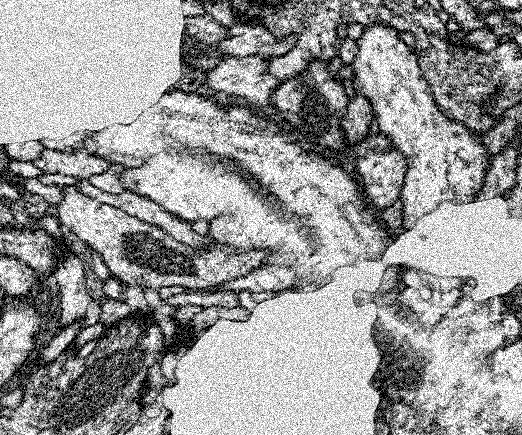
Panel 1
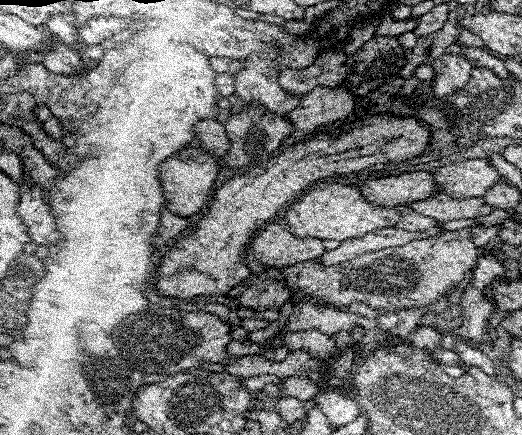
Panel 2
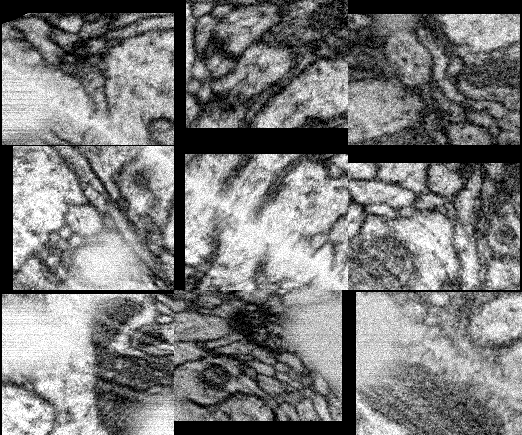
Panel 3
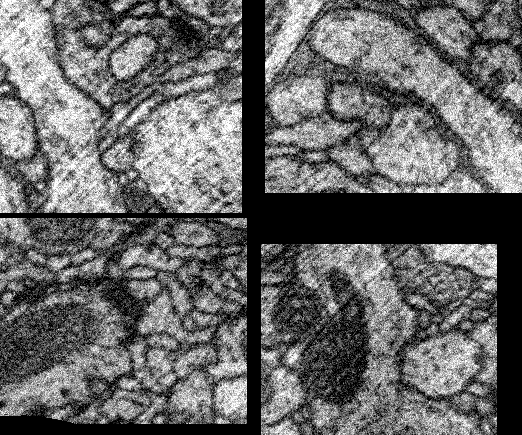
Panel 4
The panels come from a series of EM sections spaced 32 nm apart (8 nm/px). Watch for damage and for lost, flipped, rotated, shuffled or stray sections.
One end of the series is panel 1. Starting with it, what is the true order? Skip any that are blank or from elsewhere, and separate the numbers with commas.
1, 2, 4, 3

